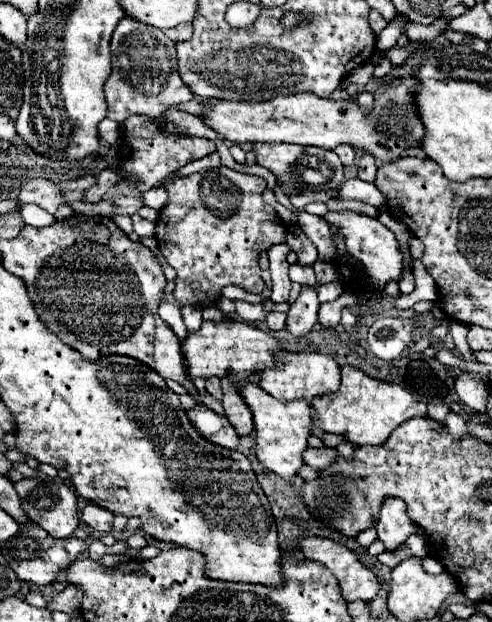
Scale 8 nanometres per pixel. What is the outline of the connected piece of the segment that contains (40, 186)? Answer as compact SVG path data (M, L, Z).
M32 179L28 181L22 189L20 189L20 195L18 195L18 201L24 205L24 203L36 203L40 205L42 209L46 209L48 213L54 213L58 205L64 203L64 199L60 197L60 189L54 187L50 181L46 179Z

